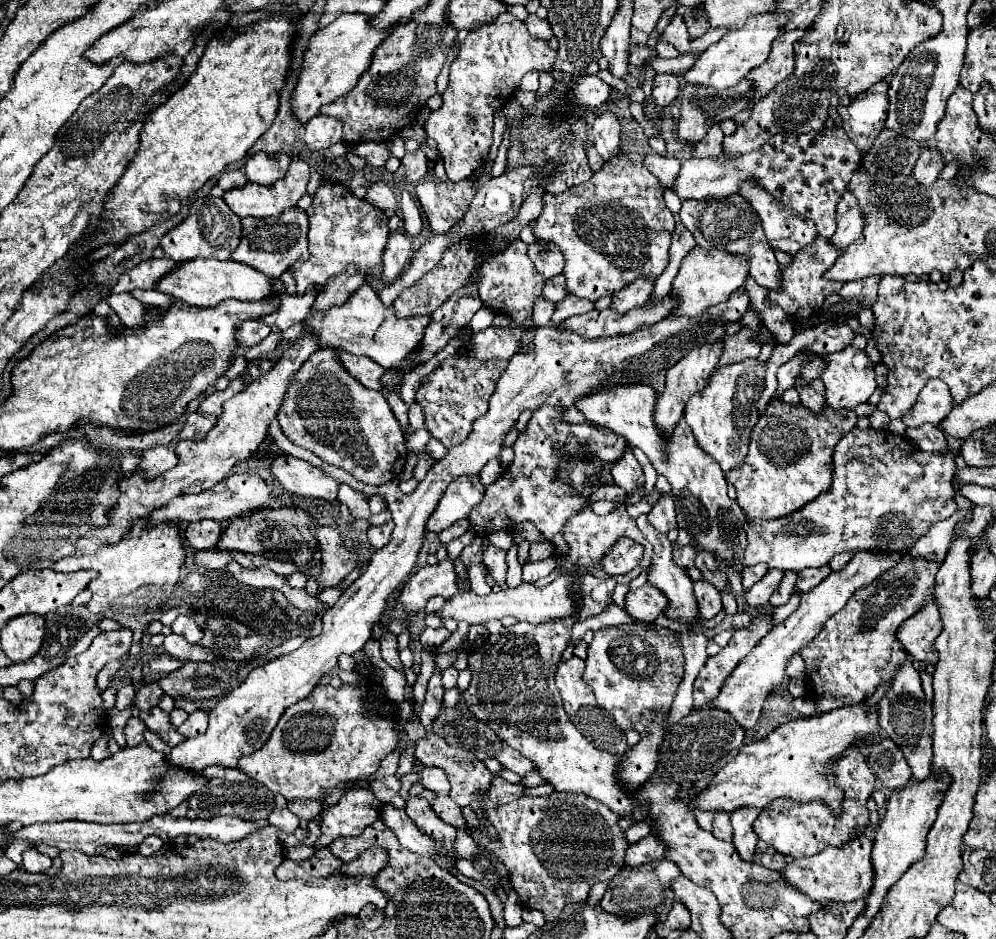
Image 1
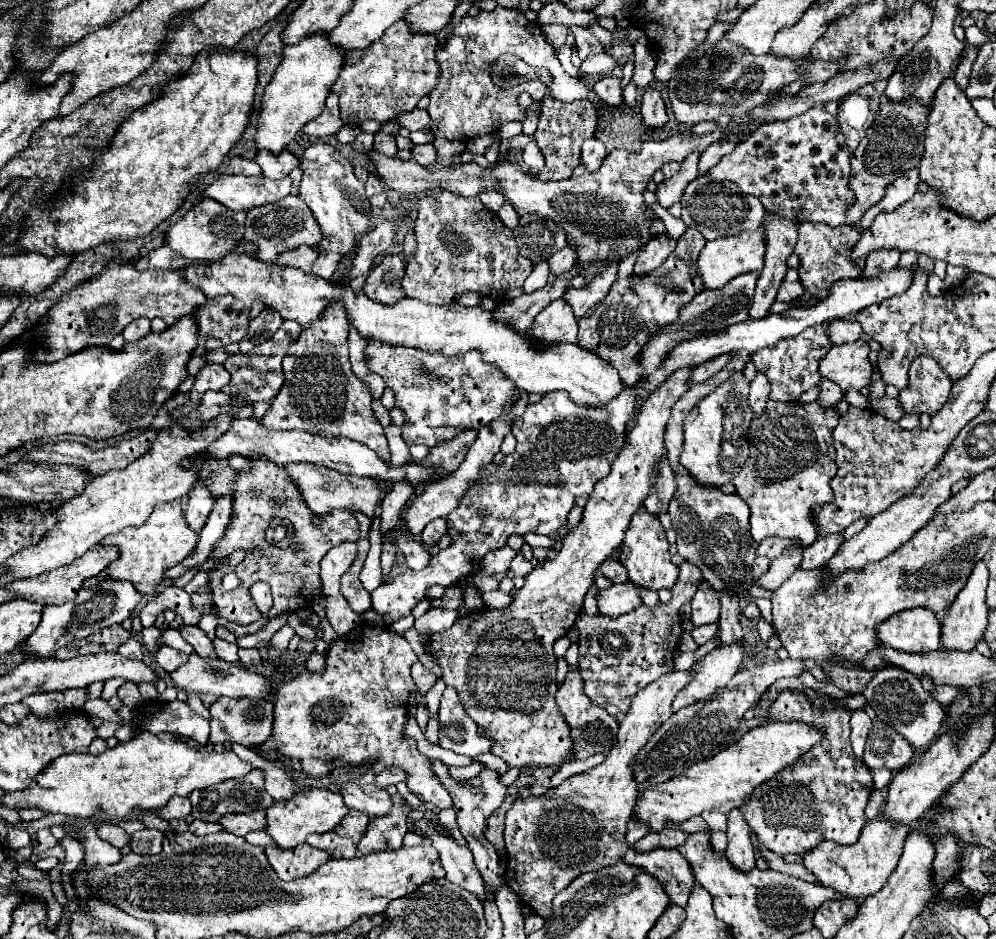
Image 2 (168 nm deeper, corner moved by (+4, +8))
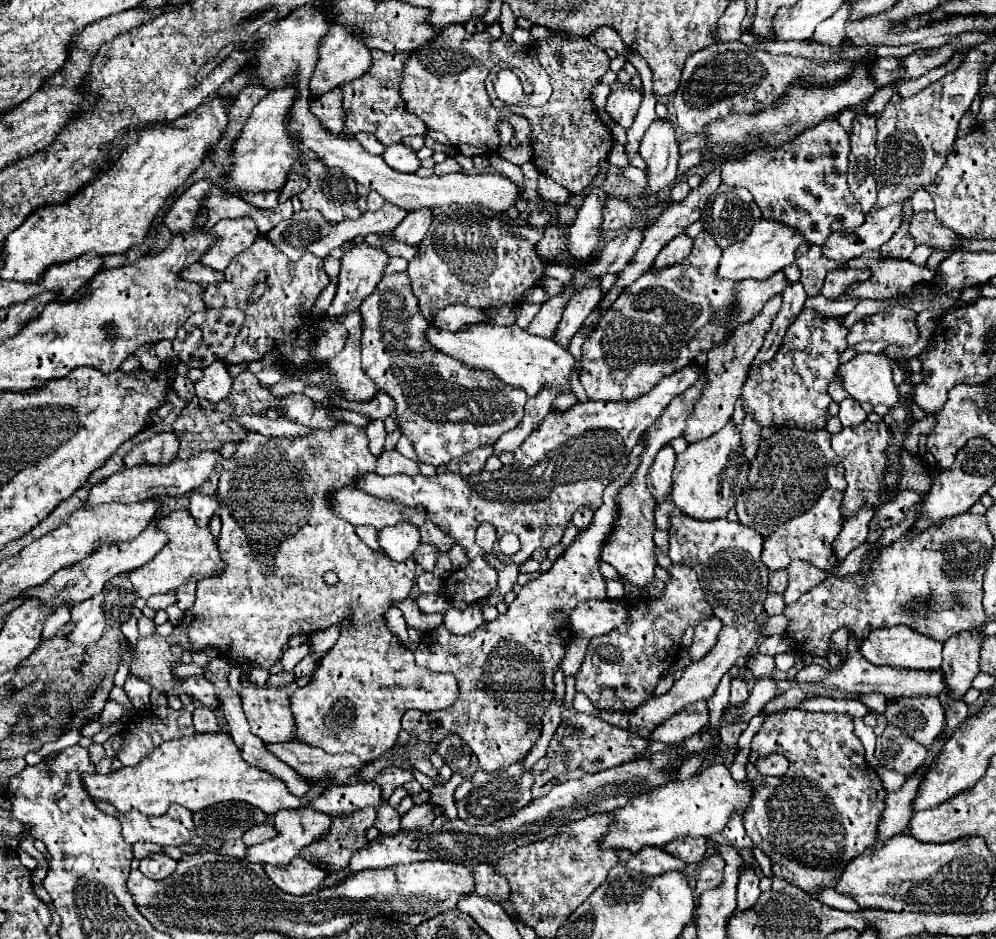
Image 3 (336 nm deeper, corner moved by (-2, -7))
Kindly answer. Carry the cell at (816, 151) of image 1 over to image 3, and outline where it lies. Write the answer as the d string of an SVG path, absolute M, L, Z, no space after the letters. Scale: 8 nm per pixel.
M827 119L779 151L755 151L739 161L723 163L719 171L723 183L745 187L753 195L763 217L797 227L809 243L823 245L831 231L855 229L865 219L847 187L847 155L849 133L839 121Z

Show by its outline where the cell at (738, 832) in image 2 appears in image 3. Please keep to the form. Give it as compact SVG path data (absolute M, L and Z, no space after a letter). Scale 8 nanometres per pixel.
M745 867L743 875L739 877L739 885L737 885L737 911L751 909L759 895L761 895L759 877L755 875L751 867Z

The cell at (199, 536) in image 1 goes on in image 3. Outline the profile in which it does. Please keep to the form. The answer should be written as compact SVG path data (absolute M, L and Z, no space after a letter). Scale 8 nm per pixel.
M197 491L191 493L189 511L191 511L191 515L193 515L193 519L199 527L207 527L207 523L213 517L215 509L217 509L217 501L213 497L207 497L207 495L197 493Z

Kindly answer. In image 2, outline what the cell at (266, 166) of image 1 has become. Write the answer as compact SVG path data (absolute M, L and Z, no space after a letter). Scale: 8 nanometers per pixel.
M259 150L255 154L255 162L261 166L263 176L271 178L271 180L281 180L285 178L293 168L299 166L299 160L295 154L291 154L289 150L283 150L279 154L273 154L269 150Z

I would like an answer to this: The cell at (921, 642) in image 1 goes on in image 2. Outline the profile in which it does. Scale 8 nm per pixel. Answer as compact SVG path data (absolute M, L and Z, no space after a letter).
M913 608L889 616L883 624L877 626L877 638L883 646L891 646L907 654L929 654L941 646L941 622L929 608Z

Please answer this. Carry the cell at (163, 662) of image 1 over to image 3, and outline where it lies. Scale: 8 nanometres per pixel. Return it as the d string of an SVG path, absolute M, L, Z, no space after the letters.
M187 677L187 679L181 679L181 685L183 685L187 695L197 699L205 707L213 707L213 709L219 707L219 699L215 695L215 687L205 677Z

